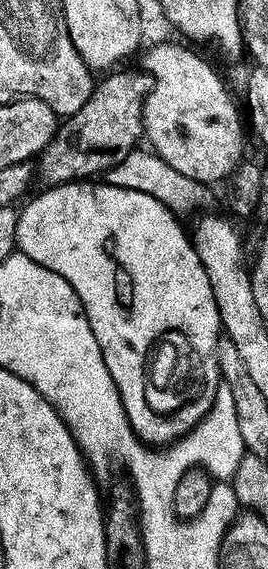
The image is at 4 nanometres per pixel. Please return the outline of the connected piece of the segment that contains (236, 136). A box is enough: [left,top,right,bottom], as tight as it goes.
[141,43,246,185]

